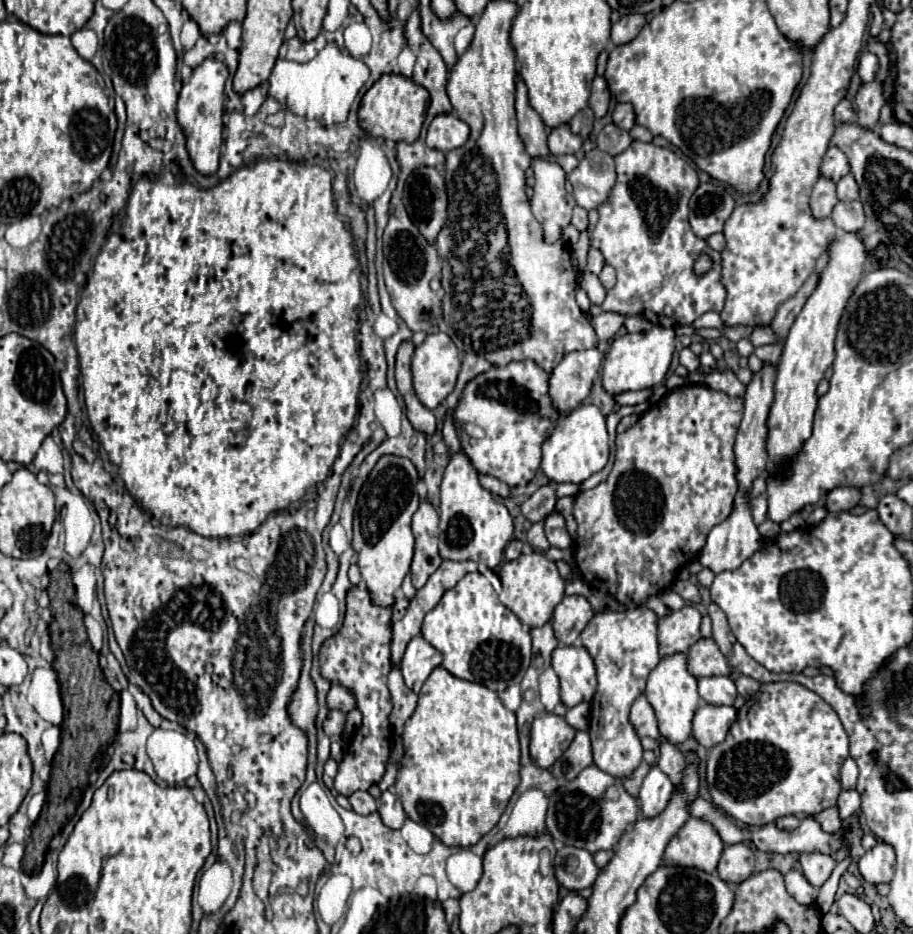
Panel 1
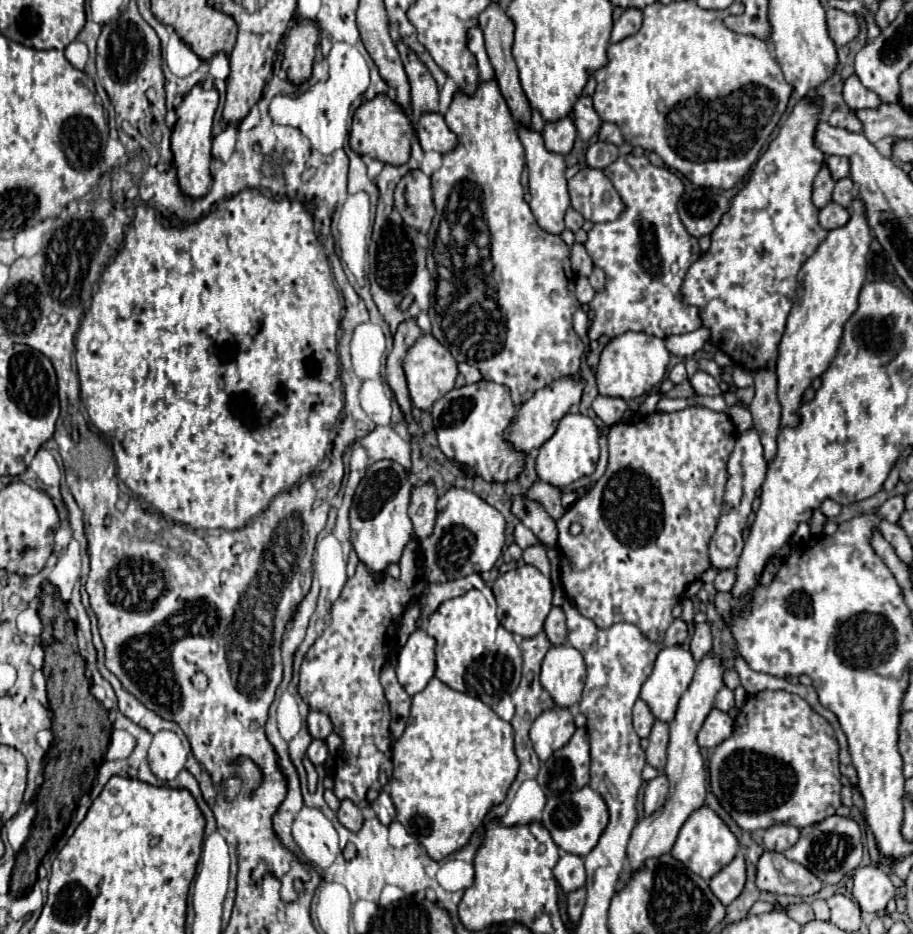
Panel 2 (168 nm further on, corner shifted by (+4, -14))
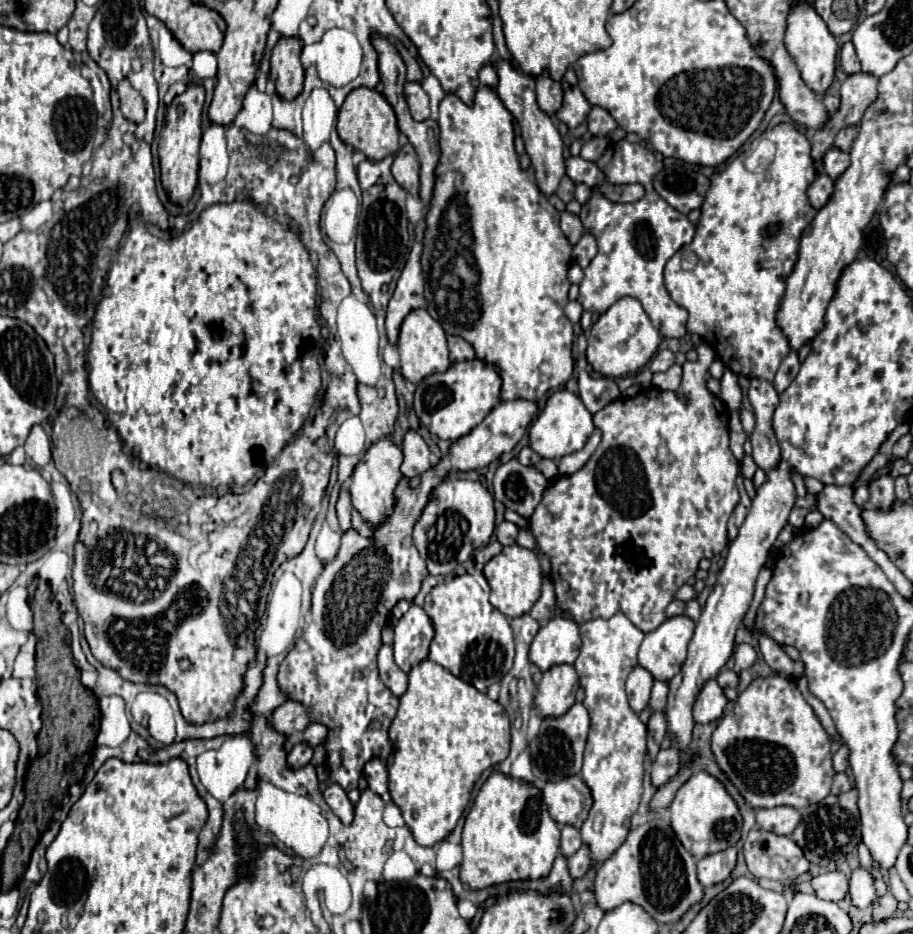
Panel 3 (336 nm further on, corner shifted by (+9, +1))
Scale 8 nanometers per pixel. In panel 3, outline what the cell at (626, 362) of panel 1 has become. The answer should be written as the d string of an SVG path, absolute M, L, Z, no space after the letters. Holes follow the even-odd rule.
M621 298L593 324L587 342L587 360L593 370L607 378L621 378L637 374L655 356L661 344L661 332L651 324L643 306L635 298Z

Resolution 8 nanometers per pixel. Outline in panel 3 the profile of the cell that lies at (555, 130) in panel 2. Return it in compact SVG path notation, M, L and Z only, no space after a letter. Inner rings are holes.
M547 74L537 78L537 104L547 116L555 116L555 112L563 104L563 90L559 82L553 82Z

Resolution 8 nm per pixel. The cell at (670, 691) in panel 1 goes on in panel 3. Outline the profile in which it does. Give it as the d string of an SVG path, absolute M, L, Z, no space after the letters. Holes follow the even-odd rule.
M687 616L665 620L657 630L647 632L639 648L639 666L655 680L671 680L683 666L695 622Z

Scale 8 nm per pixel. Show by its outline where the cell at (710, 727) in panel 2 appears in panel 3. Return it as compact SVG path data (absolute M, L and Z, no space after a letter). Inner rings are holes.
M709 680L695 700L693 718L697 724L709 724L723 716L725 706L727 706L727 698L725 698L723 690L719 688L719 684L715 680Z

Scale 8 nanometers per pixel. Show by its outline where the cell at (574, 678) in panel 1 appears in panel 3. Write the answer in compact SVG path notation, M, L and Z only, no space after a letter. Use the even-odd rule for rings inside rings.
M553 618L537 632L529 650L529 660L541 672L547 672L559 664L575 664L579 648L581 638L577 622L569 618Z

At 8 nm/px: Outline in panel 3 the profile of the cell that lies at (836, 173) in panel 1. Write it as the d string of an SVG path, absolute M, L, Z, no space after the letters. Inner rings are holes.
M843 128L843 130L837 132L833 146L839 148L841 152L849 152L849 150L851 150L851 144L853 144L853 140L855 140L855 136L857 136L857 130L855 130L855 128Z

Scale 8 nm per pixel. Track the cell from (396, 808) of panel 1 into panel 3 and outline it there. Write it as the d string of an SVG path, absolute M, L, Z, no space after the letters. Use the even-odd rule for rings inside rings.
M373 758L371 762L365 764L365 778L369 782L369 790L373 790L375 794L383 796L387 792L387 768L383 764L383 760Z

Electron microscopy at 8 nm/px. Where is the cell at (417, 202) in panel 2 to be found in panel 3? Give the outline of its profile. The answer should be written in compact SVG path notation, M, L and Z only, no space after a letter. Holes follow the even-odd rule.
M405 144L391 166L391 174L401 188L405 188L413 198L419 196L419 158L411 144Z

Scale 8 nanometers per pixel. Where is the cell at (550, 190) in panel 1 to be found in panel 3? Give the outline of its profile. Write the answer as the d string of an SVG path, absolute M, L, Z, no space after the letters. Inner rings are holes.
M497 60L495 62L497 74L499 74L499 86L497 86L497 96L501 98L501 102L505 104L505 108L515 116L515 120L521 126L521 136L525 142L525 150L531 158L531 166L535 170L535 180L537 180L537 188L541 190L543 196L553 196L561 178L565 176L565 160L563 160L563 140L559 130L555 128L553 120L543 114L537 106L535 100L535 80L519 70L515 70L509 62L505 60Z

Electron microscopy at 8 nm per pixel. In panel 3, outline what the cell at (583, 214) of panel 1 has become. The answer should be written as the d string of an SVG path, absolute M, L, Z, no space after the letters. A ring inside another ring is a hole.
M567 176L561 180L561 184L559 184L559 188L557 188L557 196L559 196L565 204L569 204L569 202L575 198L575 184L573 184Z

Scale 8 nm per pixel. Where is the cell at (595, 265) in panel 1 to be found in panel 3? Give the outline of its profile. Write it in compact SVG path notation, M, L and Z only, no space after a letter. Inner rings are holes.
M569 212L561 214L561 230L571 244L577 244L579 238L583 236L583 224L581 224L579 216L573 216Z

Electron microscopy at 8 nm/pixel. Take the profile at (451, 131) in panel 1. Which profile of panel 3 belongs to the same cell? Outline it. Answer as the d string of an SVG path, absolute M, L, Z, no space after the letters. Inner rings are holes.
M407 82L407 84L405 84L405 98L407 98L407 104L409 104L411 116L413 116L417 122L423 122L423 120L429 120L429 118L431 118L429 96L427 96L427 92L421 88L421 84L417 84L417 82Z

